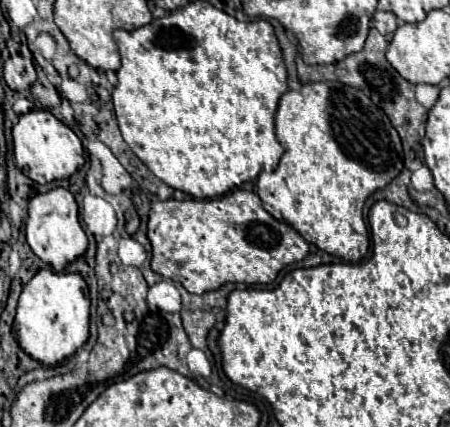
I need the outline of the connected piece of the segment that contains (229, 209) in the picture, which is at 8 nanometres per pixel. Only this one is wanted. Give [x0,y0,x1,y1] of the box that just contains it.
[148,189,308,295]

